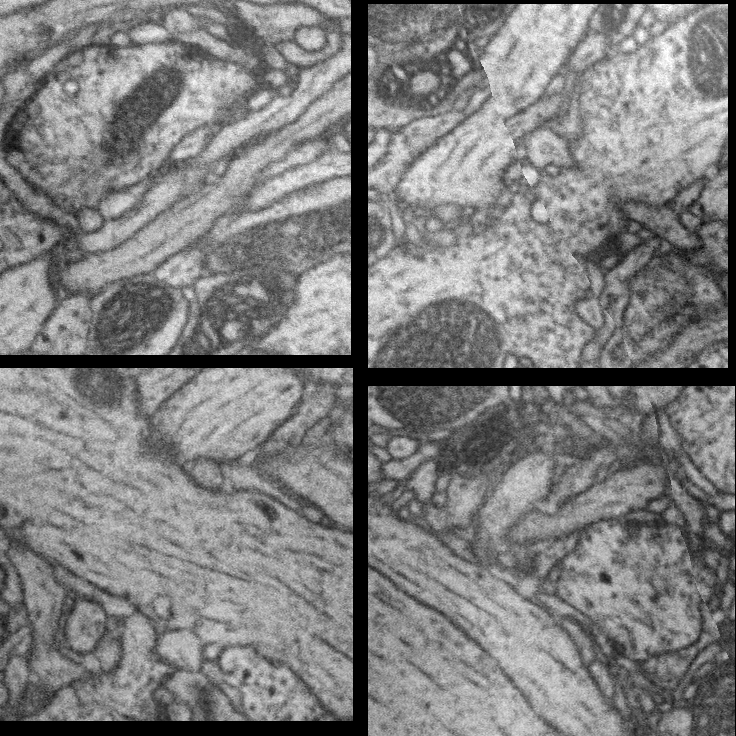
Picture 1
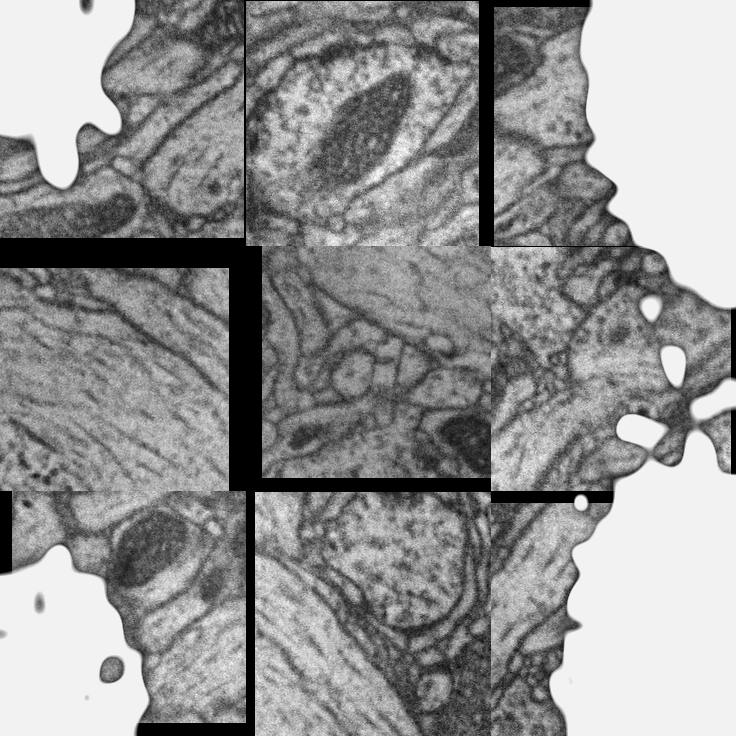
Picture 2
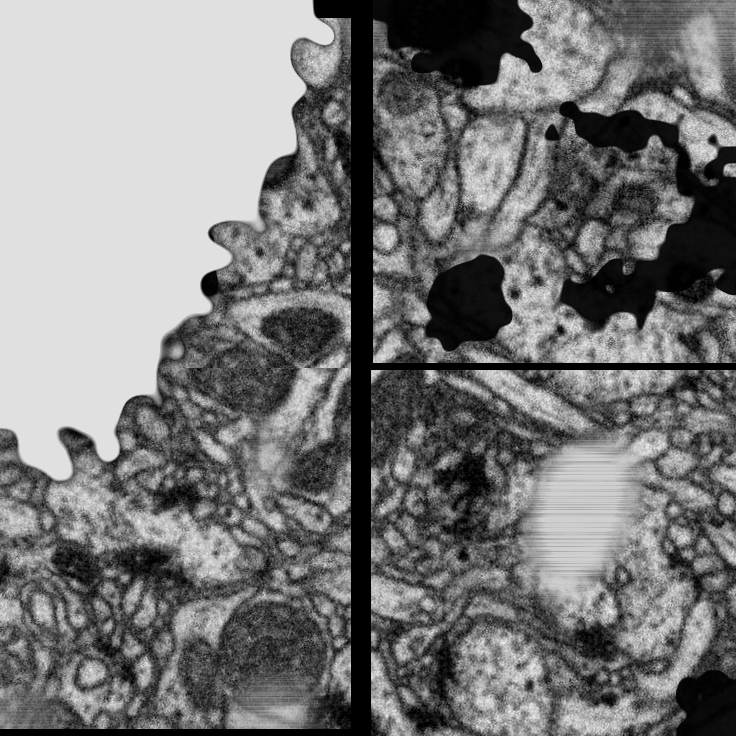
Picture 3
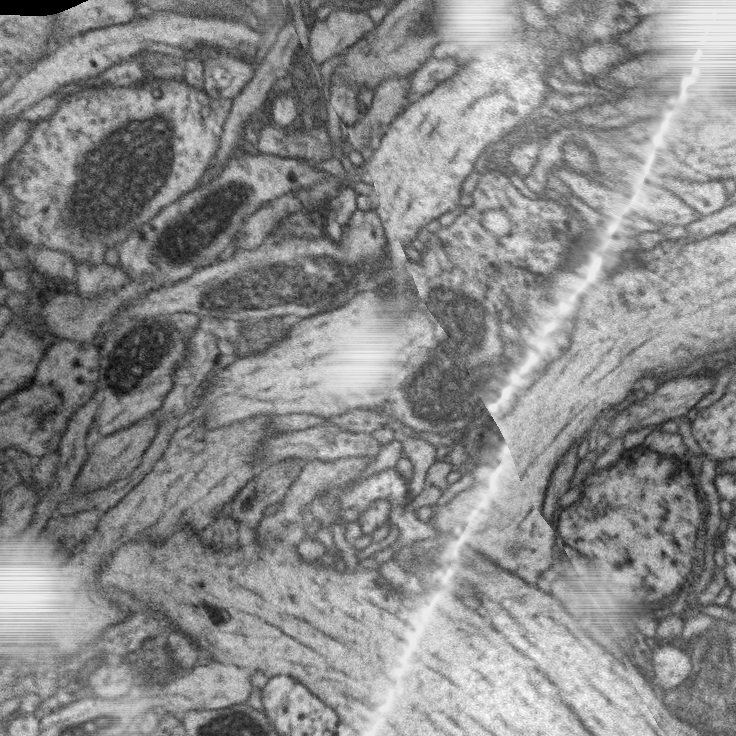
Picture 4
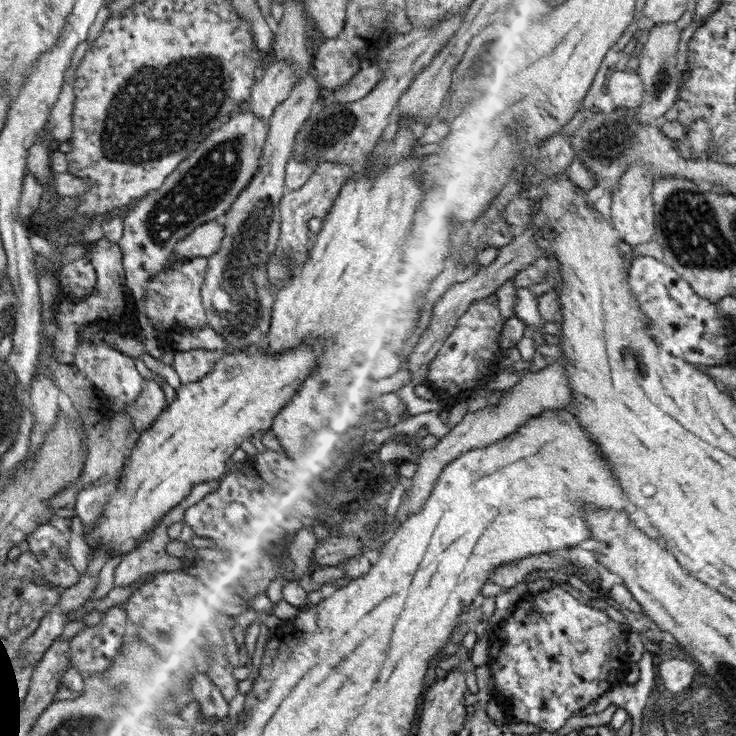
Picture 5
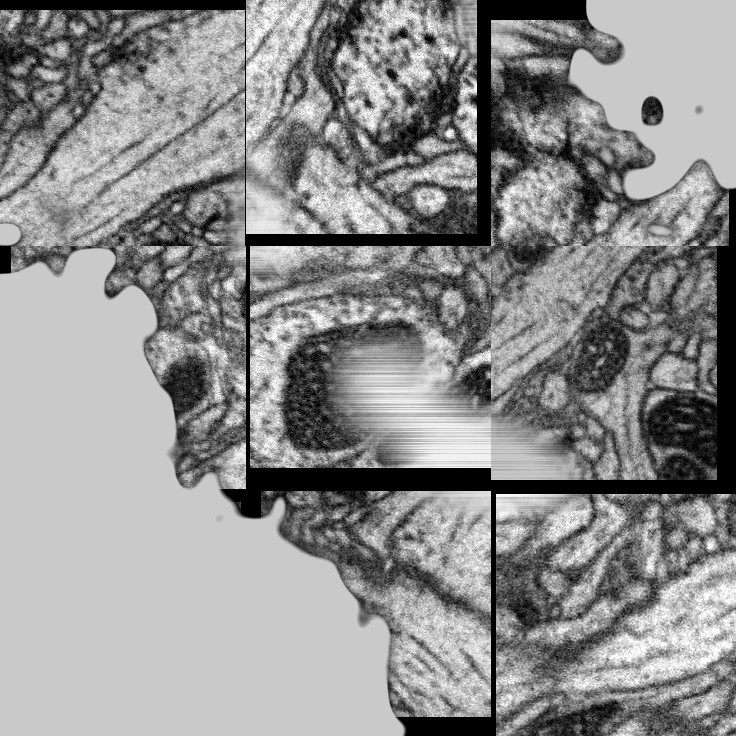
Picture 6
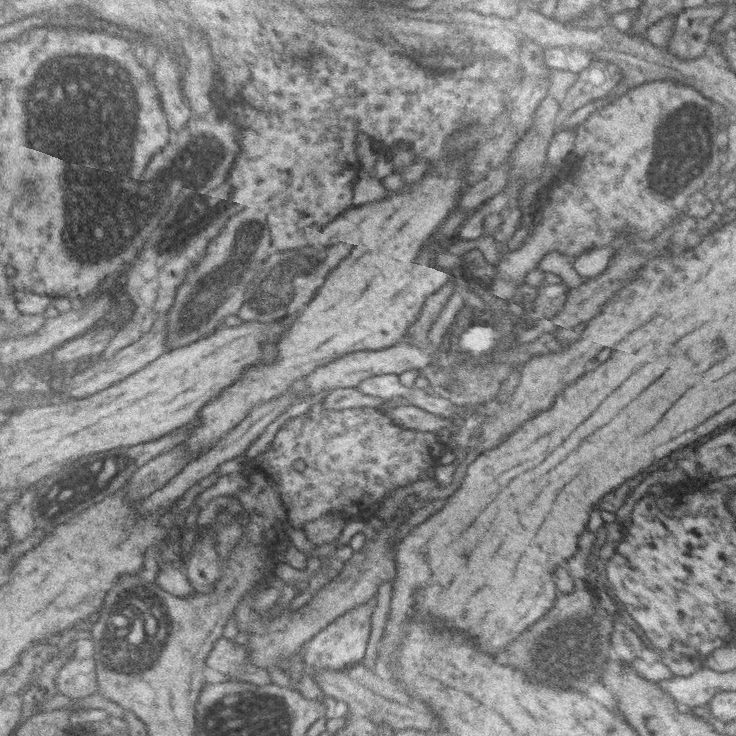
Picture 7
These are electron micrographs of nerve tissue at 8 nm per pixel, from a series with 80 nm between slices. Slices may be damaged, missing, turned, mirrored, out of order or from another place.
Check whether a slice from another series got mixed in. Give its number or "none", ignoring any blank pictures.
3

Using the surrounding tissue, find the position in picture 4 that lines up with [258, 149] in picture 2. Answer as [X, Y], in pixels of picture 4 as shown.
[34, 174]

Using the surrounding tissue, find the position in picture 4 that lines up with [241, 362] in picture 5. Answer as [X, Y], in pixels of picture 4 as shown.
[367, 280]

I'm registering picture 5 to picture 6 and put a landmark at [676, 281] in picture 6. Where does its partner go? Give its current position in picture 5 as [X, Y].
[535, 220]

